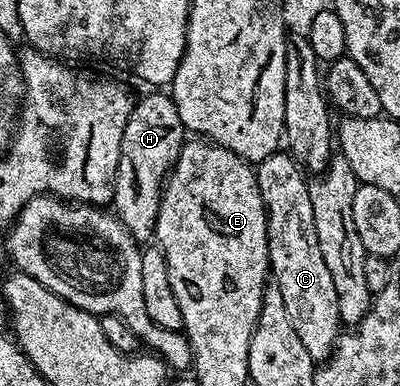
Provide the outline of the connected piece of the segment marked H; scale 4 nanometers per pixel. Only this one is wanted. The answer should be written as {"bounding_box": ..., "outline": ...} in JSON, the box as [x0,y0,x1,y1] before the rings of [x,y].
{"bounding_box":[112,91,188,243],"outline":[[[150,91],[147,97],[138,97],[128,115],[124,135],[120,139],[120,155],[114,176],[112,209],[122,226],[135,241],[146,243],[160,225],[158,212],[162,210],[162,187],[174,168],[188,131],[182,125],[180,111],[176,111],[173,96],[166,91]]]}

